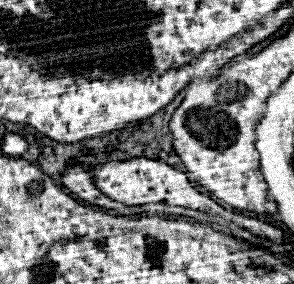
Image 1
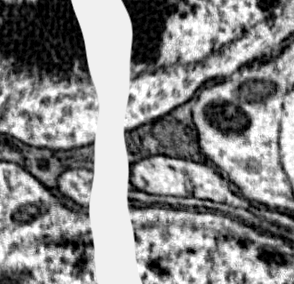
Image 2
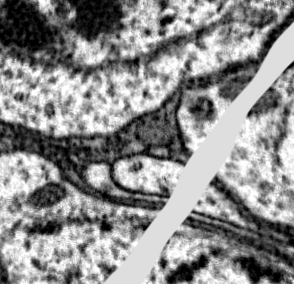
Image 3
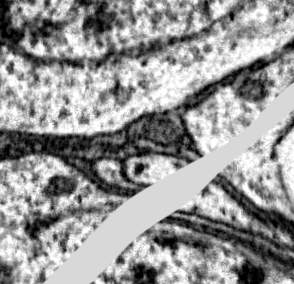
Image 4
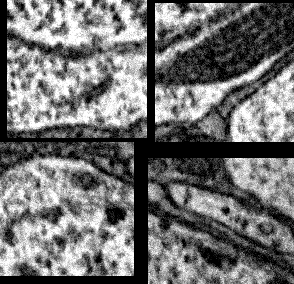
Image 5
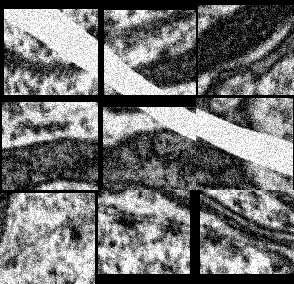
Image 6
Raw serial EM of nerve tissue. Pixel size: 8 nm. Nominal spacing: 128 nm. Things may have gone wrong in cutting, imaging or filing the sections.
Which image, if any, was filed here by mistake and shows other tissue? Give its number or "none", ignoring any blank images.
none

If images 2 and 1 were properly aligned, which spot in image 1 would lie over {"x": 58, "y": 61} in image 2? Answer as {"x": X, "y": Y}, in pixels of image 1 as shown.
{"x": 75, "y": 57}

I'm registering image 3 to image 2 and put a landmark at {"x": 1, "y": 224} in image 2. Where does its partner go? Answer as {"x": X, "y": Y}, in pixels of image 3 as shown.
{"x": 7, "y": 213}

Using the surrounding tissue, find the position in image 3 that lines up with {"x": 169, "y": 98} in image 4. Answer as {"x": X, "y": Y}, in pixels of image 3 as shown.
{"x": 166, "y": 99}

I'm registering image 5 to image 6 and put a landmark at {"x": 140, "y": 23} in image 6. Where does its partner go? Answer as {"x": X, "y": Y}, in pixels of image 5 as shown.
{"x": 135, "y": 19}

